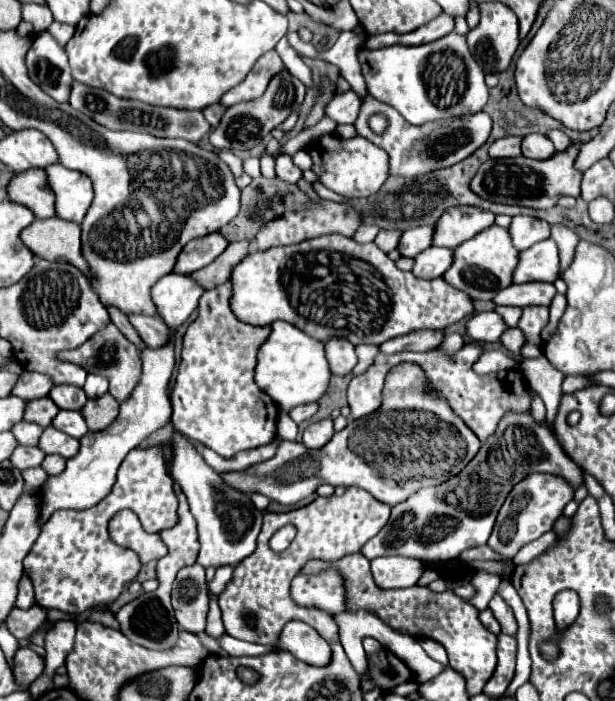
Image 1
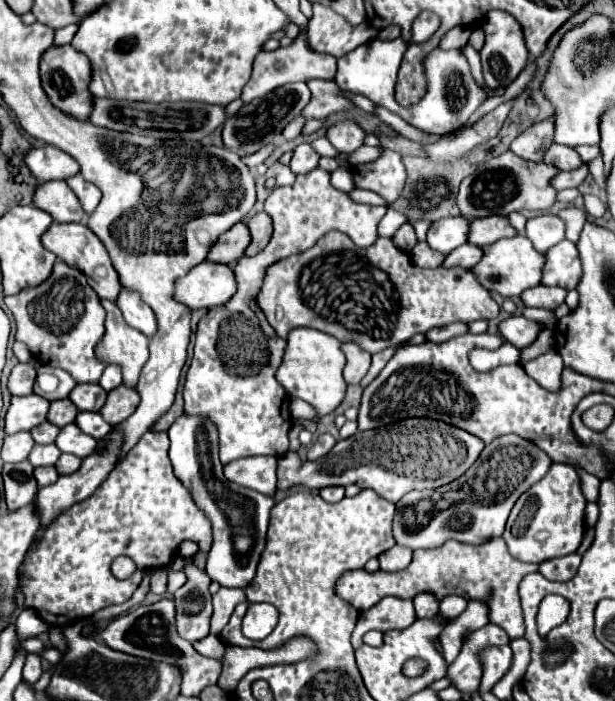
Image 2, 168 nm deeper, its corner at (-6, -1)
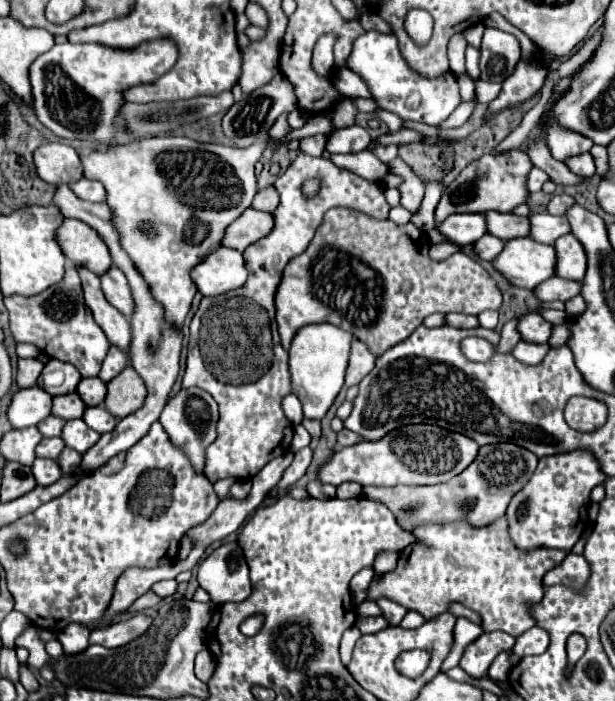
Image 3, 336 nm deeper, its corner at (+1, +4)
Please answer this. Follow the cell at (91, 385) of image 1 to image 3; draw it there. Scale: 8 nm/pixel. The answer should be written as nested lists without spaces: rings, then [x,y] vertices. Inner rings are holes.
[[[110,346],[110,352],[108,352],[106,360],[102,362],[102,370],[100,370],[98,378],[104,380],[104,382],[108,382],[108,380],[112,380],[116,374],[120,374],[126,364],[128,364],[128,356],[126,356],[122,350]]]

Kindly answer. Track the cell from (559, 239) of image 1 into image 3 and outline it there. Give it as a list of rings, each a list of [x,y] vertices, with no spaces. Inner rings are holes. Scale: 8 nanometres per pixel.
[[[556,194],[556,196],[552,196],[552,200],[548,204],[548,212],[562,216],[562,214],[566,214],[566,210],[572,204],[574,204],[574,198],[572,196],[568,196],[568,194]]]

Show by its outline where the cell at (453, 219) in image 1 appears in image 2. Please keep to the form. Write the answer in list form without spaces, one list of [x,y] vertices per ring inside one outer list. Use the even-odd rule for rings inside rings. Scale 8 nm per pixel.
[[[501,215],[483,217],[477,221],[471,221],[471,225],[473,225],[473,229],[469,231],[469,241],[473,245],[481,245],[481,247],[489,247],[499,239],[517,235],[517,231],[509,223],[509,219],[501,217]]]

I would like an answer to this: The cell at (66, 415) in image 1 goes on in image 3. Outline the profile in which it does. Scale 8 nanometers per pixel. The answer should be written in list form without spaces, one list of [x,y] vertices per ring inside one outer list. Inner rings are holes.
[[[104,406],[86,408],[86,412],[84,412],[82,420],[84,420],[92,430],[96,430],[96,432],[100,432],[100,434],[114,430],[114,426],[116,426],[116,418],[114,418],[114,416],[110,416],[110,414],[106,412],[106,408],[104,408]]]

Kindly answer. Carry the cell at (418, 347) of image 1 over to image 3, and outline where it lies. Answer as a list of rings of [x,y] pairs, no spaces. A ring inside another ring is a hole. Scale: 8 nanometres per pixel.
[[[448,314],[446,324],[452,328],[474,328],[478,326],[478,318],[468,316],[468,314]]]

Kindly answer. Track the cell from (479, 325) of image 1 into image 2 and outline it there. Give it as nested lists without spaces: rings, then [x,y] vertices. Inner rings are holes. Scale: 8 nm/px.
[[[511,315],[499,325],[499,331],[505,341],[517,345],[517,349],[525,349],[543,331],[543,325],[539,325],[537,321],[529,321],[523,315]]]

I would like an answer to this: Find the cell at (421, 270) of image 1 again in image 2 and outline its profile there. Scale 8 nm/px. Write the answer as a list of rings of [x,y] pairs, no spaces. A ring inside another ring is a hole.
[[[465,243],[461,245],[461,249],[455,249],[453,253],[447,255],[445,259],[445,267],[455,267],[455,265],[461,265],[461,267],[475,267],[483,257],[483,249],[473,245],[473,243]]]

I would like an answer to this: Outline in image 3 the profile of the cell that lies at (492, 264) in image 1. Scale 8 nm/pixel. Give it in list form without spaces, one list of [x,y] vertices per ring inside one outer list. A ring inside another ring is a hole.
[[[512,238],[504,244],[504,250],[492,260],[494,270],[516,288],[534,290],[540,282],[554,276],[556,252],[554,246],[540,244],[526,238]]]

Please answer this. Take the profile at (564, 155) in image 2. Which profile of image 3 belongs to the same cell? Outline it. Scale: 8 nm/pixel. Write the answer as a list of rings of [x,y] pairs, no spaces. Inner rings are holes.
[[[582,154],[582,156],[570,156],[570,160],[564,160],[564,164],[578,176],[592,176],[596,172],[594,168],[594,160],[590,154]]]

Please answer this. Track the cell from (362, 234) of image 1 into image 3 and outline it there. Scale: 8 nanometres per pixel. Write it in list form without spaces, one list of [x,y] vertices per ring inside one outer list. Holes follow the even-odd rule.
[[[394,206],[394,208],[390,208],[390,214],[388,214],[388,218],[392,220],[392,222],[396,222],[396,224],[408,224],[410,222],[410,212],[406,212],[406,208],[402,208],[402,206]]]

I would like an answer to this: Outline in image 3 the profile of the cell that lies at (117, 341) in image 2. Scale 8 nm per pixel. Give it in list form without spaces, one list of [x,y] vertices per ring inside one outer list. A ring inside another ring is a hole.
[[[78,268],[80,278],[82,278],[82,288],[84,288],[84,298],[86,306],[92,310],[94,320],[98,326],[104,330],[108,342],[116,348],[122,348],[122,352],[130,350],[130,340],[132,340],[132,328],[126,316],[122,316],[108,300],[102,296],[100,288],[100,278],[92,274],[86,268]]]

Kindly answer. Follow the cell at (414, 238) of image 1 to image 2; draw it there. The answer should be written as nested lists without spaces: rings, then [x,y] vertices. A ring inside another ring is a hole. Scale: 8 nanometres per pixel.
[[[465,217],[439,219],[429,229],[427,243],[441,253],[451,253],[453,249],[457,249],[469,241],[469,225],[471,225],[471,221]]]

